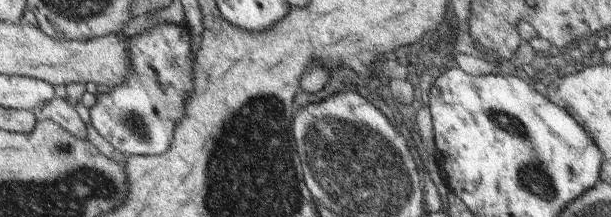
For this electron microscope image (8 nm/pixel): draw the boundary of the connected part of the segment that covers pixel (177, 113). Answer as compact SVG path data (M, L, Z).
M159 22L153 27L145 28L142 32L134 34L130 37L130 65L129 72L127 73L125 81L111 87L109 93L96 92L94 94L95 102L89 108L90 124L95 128L95 131L99 133L99 135L103 137L105 141L107 141L107 143L111 143L111 145L115 149L117 149L117 151L121 151L121 153L123 153L125 160L130 156L161 155L163 152L167 151L167 148L170 147L171 140L173 140L174 129L178 127L178 123L183 119L184 115L186 114L186 111L184 109L187 105L186 99L188 98L188 94L191 94L192 89L194 88L193 85L195 51L193 51L194 55L192 55L192 50L189 46L189 43L191 43L191 34L188 32L188 29L185 28L185 25Z

